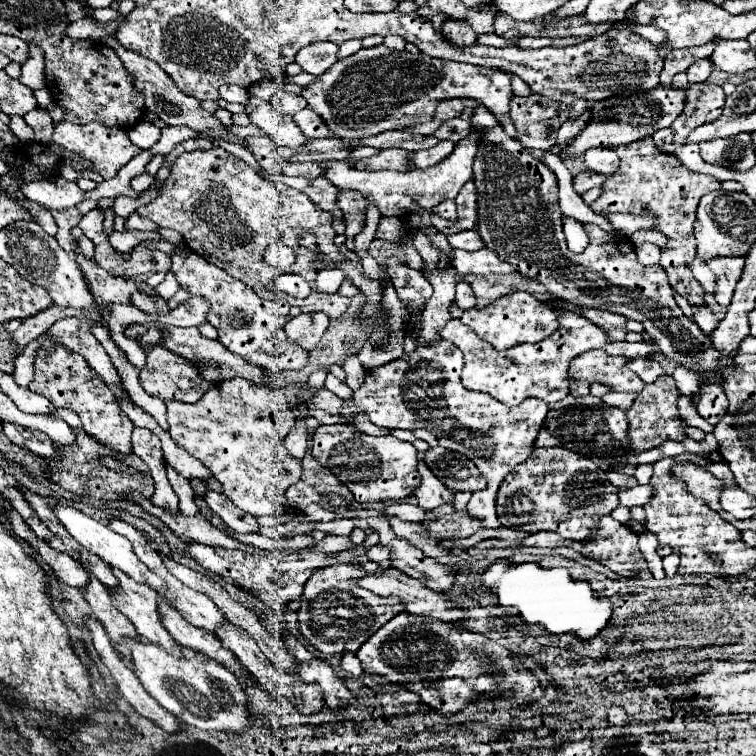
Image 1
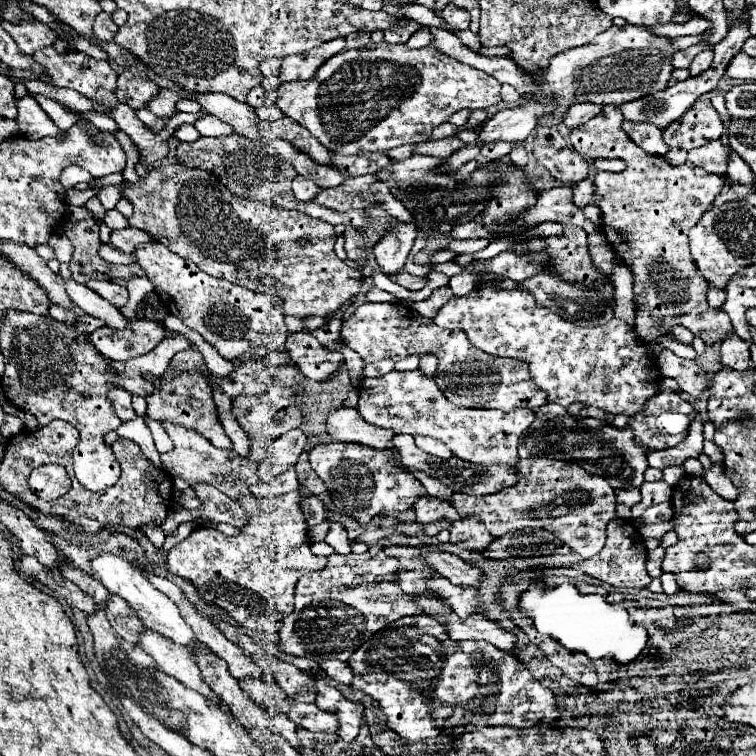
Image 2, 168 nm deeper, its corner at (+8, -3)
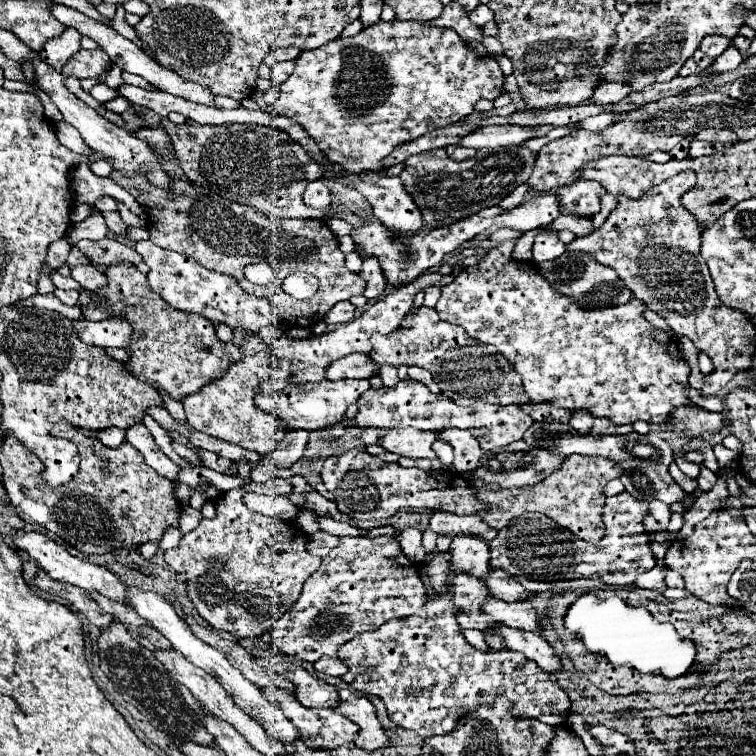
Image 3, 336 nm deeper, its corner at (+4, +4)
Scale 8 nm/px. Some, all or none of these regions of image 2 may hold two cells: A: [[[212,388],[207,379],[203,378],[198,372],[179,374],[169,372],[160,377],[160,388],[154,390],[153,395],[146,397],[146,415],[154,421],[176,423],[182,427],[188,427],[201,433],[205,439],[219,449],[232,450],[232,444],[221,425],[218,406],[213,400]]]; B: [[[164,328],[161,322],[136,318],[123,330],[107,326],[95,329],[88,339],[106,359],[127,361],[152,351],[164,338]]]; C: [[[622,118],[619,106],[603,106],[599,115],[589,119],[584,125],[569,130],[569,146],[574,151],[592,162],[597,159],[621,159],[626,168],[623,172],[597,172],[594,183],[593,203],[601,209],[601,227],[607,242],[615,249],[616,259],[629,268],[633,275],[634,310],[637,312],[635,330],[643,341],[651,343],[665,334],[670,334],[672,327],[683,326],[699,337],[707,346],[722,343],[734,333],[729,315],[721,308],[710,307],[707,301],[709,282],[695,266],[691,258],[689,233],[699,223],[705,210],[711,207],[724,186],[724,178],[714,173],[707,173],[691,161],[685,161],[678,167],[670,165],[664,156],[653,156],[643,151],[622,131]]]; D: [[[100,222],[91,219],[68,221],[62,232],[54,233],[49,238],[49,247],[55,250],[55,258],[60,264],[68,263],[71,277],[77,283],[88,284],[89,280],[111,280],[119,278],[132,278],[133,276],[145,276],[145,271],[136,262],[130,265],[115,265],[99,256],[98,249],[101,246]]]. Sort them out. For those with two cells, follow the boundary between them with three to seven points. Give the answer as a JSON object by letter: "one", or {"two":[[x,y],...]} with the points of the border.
{"A":"one","B":"one","C":"one","D":{"two":[[61,232],[72,245],[68,264]]}}

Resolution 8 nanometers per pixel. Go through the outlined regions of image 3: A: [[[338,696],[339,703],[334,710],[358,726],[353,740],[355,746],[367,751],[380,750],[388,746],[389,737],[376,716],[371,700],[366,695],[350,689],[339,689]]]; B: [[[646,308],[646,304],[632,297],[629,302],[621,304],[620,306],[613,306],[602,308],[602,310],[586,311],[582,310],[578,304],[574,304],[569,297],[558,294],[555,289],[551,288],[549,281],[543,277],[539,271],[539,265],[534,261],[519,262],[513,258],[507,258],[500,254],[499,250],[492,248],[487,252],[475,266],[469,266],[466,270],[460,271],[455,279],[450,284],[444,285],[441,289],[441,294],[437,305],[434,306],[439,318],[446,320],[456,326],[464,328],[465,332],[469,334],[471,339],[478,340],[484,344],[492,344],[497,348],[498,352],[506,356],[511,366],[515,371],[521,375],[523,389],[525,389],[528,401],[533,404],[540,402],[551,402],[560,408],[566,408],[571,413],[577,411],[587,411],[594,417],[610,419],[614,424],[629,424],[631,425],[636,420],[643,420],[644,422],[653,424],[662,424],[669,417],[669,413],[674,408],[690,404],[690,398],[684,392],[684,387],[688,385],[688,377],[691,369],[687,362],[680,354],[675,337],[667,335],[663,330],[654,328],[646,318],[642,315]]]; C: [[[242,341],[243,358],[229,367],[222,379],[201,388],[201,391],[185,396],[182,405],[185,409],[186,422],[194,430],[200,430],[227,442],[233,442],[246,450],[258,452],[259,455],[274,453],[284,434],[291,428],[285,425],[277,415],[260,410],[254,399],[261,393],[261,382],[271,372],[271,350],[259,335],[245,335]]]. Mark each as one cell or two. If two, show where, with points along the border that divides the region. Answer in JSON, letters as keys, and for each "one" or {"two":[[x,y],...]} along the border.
{"A":"one","B":"one","C":"one"}

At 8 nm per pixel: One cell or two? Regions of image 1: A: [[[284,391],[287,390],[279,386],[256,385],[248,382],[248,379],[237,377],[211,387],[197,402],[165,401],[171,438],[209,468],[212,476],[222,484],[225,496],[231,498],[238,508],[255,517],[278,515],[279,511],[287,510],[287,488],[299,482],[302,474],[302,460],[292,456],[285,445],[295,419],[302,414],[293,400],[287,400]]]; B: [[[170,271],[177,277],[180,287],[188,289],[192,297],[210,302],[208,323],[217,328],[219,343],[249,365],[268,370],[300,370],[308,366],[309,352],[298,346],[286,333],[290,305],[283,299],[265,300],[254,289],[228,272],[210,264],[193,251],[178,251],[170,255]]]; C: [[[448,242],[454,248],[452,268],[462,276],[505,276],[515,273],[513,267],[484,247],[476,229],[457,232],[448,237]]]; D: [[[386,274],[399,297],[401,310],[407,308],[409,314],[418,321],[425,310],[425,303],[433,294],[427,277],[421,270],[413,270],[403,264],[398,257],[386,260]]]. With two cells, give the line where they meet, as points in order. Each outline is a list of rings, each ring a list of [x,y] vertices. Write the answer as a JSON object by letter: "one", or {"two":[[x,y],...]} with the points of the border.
{"A":"one","B":"one","C":{"two":[[483,247],[474,250],[454,249]]},"D":"one"}

